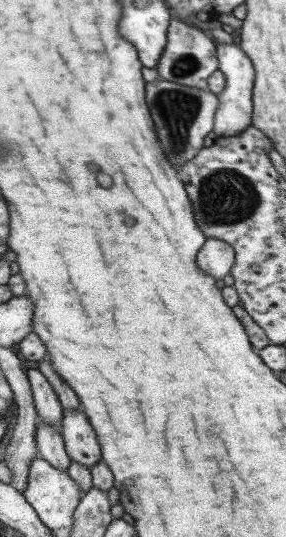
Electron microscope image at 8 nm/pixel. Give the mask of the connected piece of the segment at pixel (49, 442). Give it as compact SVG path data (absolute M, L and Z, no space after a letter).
M39 421L38 444L41 457L47 458L54 466L62 470L69 470L73 457L67 449L66 439L55 425Z

